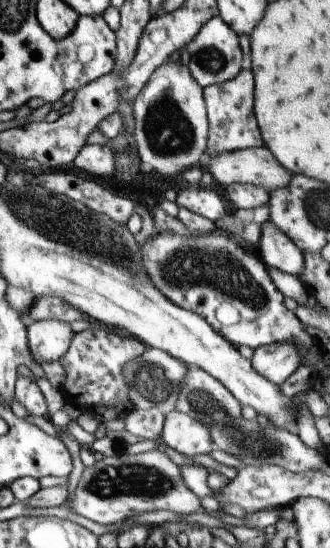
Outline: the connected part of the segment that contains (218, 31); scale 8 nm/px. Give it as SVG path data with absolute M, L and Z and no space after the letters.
M218 16L210 19L209 23L205 24L204 28L201 28L193 40L184 47L184 50L187 54L186 63L189 71L201 89L232 80L244 70L239 35Z

